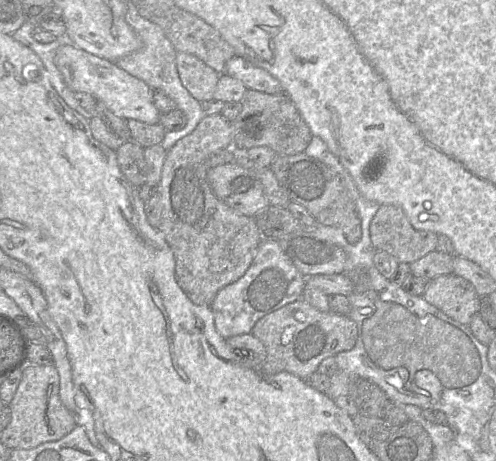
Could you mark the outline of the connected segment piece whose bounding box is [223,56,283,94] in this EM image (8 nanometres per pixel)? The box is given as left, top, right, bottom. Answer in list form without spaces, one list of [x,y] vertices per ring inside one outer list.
[[[234,56],[226,62],[223,74],[241,81],[248,90],[268,94],[283,93],[280,82],[274,76],[240,56]]]

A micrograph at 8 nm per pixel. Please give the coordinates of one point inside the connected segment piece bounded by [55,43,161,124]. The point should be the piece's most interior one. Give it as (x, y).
(127, 97)

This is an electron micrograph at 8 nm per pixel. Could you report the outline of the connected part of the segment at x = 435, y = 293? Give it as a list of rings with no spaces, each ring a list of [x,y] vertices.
[[[453,273],[440,275],[430,280],[422,295],[423,299],[448,317],[463,325],[469,325],[475,315],[479,315],[480,296],[474,286],[466,279]]]

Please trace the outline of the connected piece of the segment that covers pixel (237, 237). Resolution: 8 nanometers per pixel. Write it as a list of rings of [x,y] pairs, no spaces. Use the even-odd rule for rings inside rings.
[[[222,114],[206,115],[188,135],[179,139],[167,151],[162,168],[158,193],[163,211],[156,228],[165,238],[175,257],[175,279],[186,296],[197,305],[210,306],[223,287],[237,281],[250,267],[262,241],[255,218],[246,216],[226,205],[216,197],[207,180],[206,160],[219,150],[232,147],[233,122]]]

